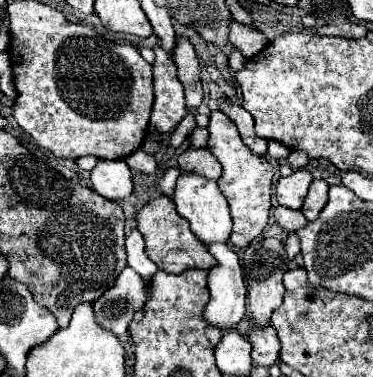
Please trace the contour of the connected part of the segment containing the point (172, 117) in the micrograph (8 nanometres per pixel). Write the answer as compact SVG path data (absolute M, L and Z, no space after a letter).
M159 45L153 51L155 105L151 111L151 125L155 125L161 133L171 133L189 111L185 107L183 85L177 79L177 67L173 59L169 59L169 55Z

